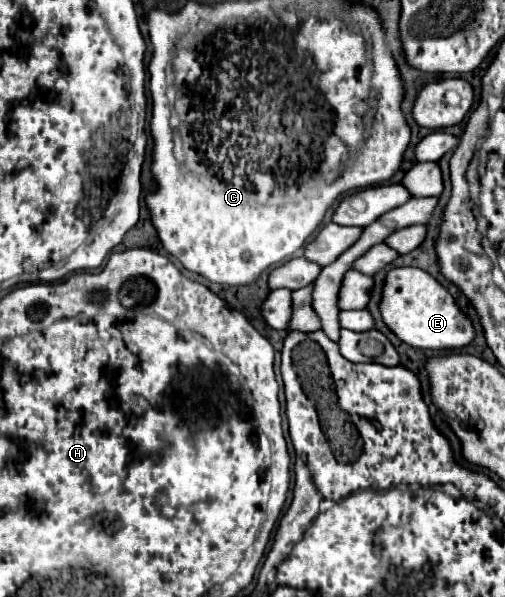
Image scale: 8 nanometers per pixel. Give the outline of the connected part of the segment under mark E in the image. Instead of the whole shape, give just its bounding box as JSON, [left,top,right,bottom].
[378,268,474,350]

